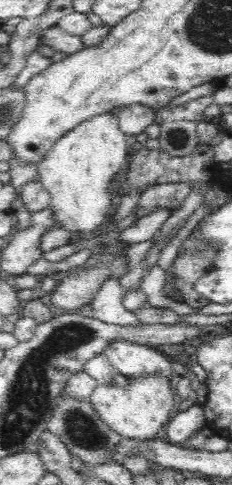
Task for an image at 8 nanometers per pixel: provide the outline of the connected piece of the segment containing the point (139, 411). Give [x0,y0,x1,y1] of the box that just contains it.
[89,376,174,441]

